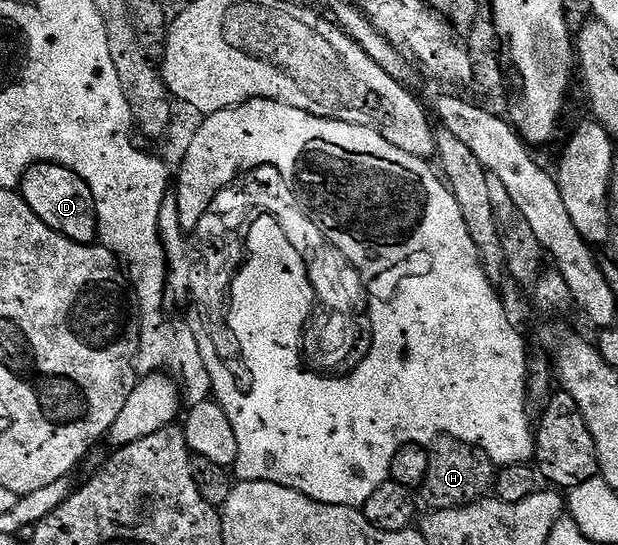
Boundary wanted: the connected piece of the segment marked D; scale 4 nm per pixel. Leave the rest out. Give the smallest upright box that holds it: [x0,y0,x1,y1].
[19,165,98,244]

